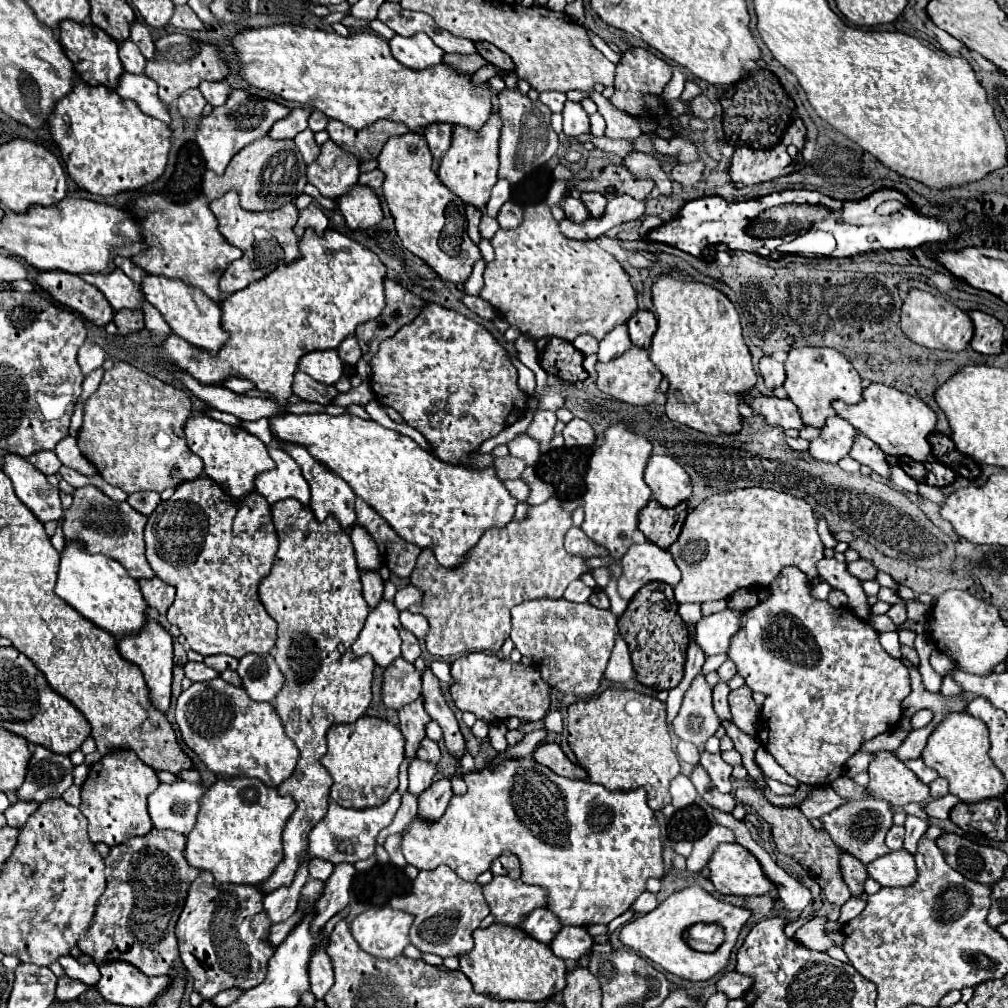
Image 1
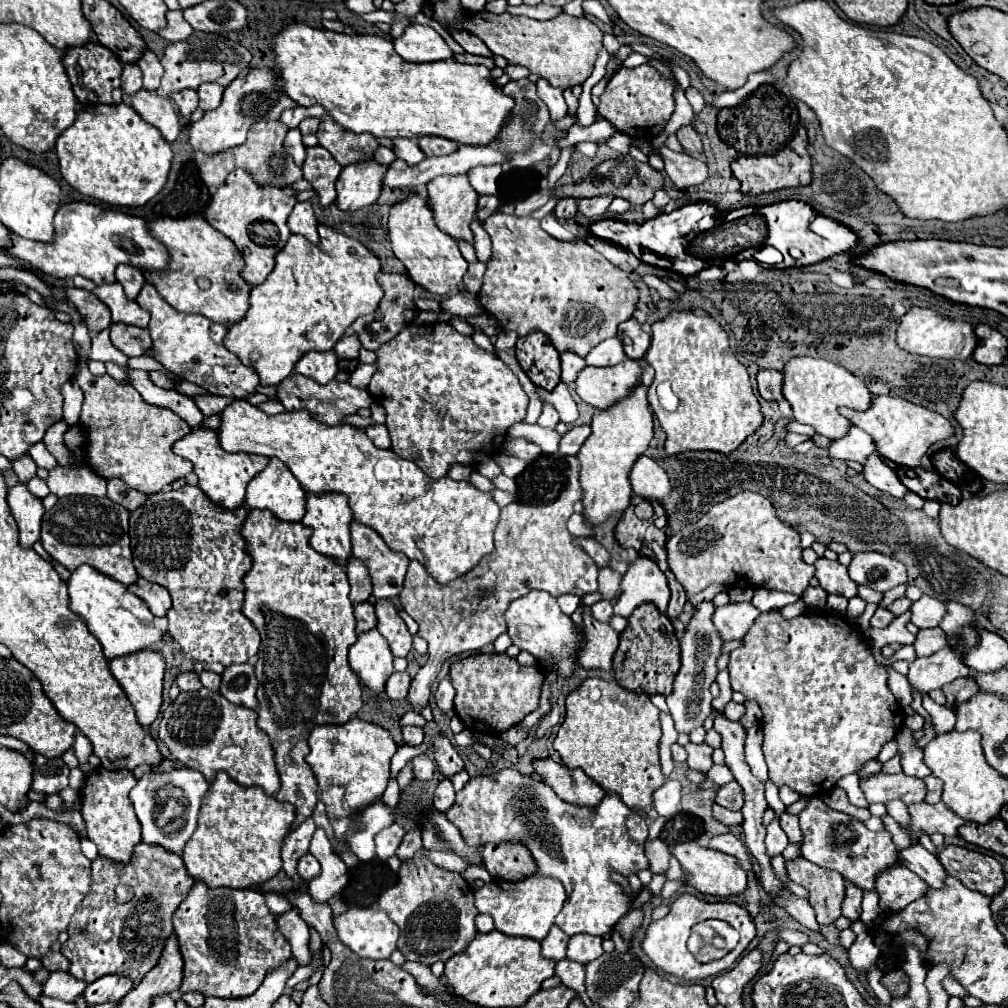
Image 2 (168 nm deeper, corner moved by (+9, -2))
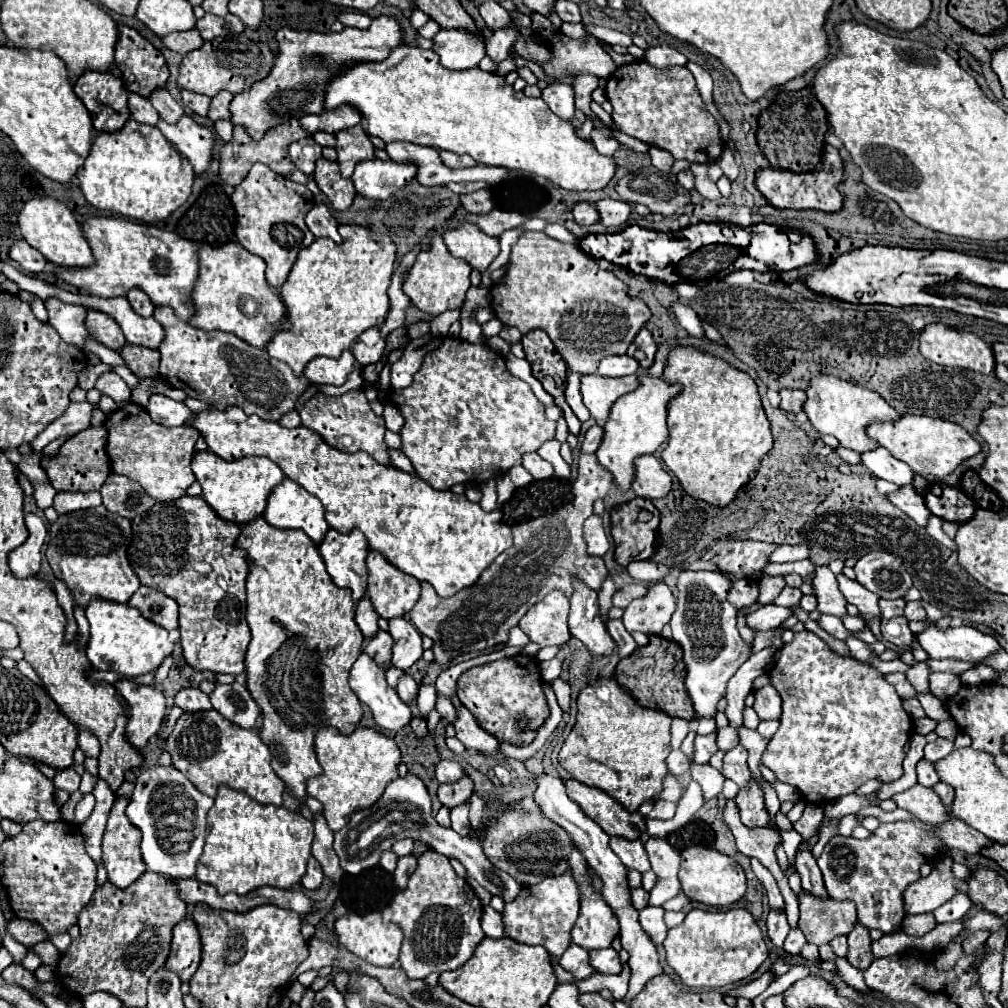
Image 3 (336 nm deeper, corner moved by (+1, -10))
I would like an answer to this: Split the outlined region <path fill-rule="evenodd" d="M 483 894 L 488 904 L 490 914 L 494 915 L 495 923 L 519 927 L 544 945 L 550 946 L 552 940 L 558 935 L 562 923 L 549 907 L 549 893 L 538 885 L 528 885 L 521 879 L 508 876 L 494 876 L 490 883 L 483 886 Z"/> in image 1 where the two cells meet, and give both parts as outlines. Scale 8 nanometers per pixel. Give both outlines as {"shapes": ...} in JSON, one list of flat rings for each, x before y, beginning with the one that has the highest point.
{"shapes":[[[494,876,483,886,483,894,495,923,519,927,535,909,549,907,549,893,521,879]],[[547,908,535,909,528,914,522,925,520,925,520,928,528,933,530,937,534,937,534,939,548,946,550,946,554,937,558,935,561,927,563,926,558,917,555,917,554,913]]]}

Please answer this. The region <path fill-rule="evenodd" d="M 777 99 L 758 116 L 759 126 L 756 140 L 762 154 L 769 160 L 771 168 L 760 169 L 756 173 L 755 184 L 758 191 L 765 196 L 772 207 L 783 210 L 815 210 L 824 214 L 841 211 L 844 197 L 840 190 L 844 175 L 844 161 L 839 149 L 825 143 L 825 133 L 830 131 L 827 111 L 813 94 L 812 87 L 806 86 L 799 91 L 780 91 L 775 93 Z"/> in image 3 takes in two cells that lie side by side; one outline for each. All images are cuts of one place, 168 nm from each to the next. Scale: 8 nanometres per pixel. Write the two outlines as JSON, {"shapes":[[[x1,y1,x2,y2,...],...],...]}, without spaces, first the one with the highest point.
{"shapes":[[[812,87,799,91,780,91,777,99,758,116,759,126,756,140,762,154,769,160,771,168,806,173,816,169,825,150,825,133,830,131,827,111,813,94]],[[826,144,821,164,813,171,797,173,784,169,762,168,756,173,754,183,772,207,783,210,815,210,824,214,838,213,844,205,844,197,840,190,844,161,839,154,839,149]]]}

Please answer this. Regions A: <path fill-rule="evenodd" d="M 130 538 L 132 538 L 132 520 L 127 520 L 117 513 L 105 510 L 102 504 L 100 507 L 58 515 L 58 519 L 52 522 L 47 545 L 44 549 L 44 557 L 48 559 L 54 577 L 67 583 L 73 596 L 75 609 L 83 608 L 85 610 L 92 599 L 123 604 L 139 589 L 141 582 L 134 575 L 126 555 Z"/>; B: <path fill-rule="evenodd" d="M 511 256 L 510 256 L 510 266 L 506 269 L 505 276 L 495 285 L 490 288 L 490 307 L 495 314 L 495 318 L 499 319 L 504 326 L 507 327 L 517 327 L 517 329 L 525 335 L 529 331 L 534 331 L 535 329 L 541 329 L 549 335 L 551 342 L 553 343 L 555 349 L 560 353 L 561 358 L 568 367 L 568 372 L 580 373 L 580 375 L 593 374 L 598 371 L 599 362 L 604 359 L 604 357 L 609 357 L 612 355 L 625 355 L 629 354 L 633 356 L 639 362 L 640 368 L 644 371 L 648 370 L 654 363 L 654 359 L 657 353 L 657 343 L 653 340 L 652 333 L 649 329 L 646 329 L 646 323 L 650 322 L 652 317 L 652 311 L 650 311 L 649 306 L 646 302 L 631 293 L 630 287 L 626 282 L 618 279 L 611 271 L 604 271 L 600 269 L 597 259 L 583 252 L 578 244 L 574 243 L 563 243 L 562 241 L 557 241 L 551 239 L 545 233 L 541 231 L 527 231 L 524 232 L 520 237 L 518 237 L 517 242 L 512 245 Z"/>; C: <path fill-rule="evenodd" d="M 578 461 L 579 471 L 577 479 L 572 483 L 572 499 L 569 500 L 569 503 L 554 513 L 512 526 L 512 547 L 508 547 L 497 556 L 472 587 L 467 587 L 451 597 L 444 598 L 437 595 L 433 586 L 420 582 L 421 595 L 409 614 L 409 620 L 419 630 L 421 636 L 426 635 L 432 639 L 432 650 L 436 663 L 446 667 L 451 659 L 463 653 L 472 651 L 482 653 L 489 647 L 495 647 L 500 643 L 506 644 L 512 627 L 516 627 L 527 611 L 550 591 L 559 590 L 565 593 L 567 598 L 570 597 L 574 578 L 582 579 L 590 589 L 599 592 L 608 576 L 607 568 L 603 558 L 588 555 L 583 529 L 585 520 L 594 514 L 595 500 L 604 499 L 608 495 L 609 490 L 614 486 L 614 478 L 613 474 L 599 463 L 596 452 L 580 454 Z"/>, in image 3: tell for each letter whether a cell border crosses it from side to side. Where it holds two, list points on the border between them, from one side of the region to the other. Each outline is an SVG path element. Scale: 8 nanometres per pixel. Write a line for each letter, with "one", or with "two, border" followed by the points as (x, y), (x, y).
A: one
B: two, border (645, 327), (630, 343), (627, 348), (628, 353)
C: one

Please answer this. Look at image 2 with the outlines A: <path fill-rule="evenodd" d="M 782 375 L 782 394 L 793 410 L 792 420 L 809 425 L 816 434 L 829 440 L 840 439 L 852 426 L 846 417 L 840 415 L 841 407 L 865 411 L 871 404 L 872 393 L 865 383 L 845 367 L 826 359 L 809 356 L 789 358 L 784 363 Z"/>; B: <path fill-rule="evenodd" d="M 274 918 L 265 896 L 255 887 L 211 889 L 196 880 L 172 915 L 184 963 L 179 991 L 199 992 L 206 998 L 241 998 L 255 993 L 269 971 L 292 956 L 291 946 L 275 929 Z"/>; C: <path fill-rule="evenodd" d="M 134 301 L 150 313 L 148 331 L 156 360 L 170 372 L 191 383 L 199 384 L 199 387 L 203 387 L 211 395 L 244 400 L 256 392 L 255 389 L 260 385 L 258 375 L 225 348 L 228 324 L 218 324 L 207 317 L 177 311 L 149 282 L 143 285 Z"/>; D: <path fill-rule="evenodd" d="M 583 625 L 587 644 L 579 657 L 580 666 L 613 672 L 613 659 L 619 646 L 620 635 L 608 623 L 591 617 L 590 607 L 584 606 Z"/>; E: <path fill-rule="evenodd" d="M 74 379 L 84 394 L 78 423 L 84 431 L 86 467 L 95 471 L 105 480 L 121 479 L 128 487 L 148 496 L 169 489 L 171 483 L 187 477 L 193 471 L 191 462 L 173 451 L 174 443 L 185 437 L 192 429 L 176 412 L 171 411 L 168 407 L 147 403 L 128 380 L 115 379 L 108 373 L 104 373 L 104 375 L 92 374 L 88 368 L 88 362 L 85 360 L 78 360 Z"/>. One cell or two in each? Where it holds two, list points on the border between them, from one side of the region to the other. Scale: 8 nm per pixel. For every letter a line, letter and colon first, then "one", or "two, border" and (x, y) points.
A: one
B: one
C: one
D: one
E: one

